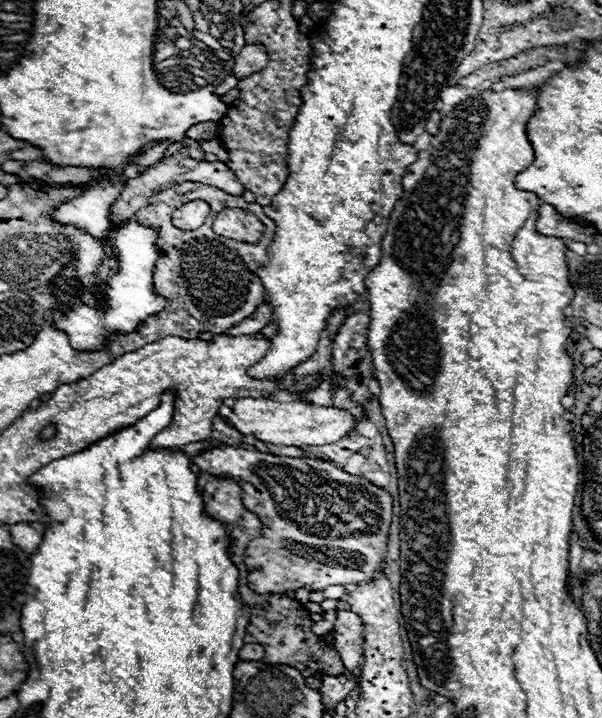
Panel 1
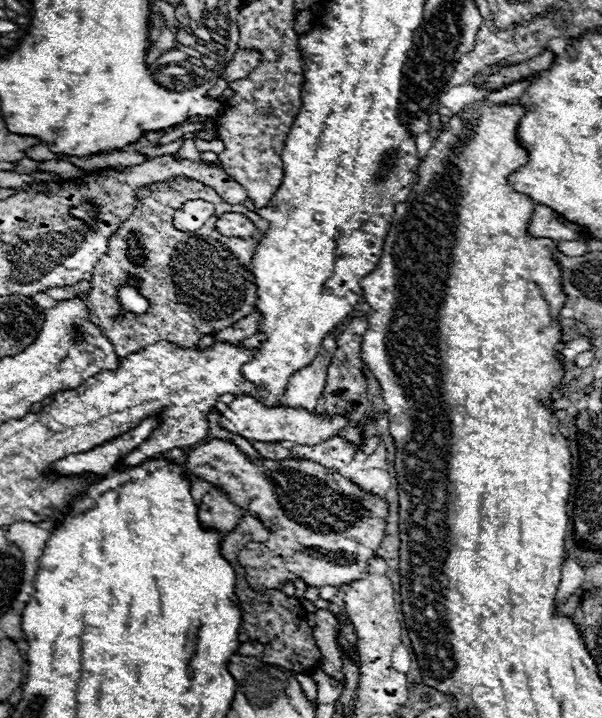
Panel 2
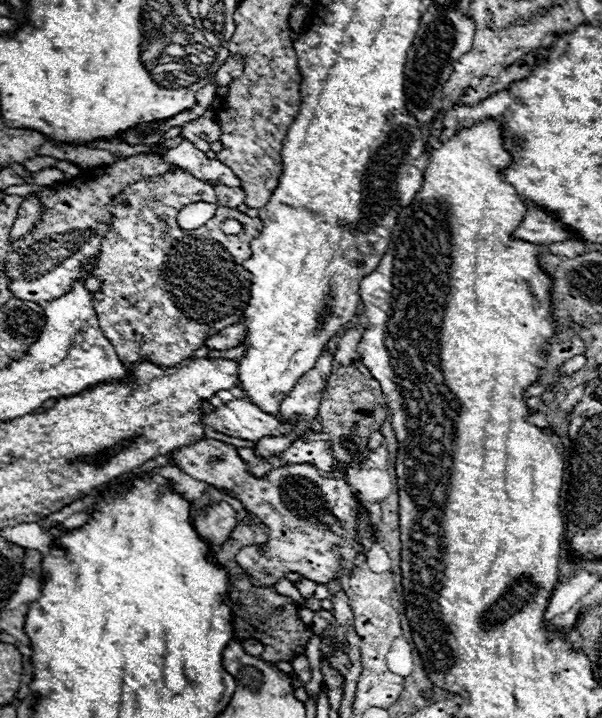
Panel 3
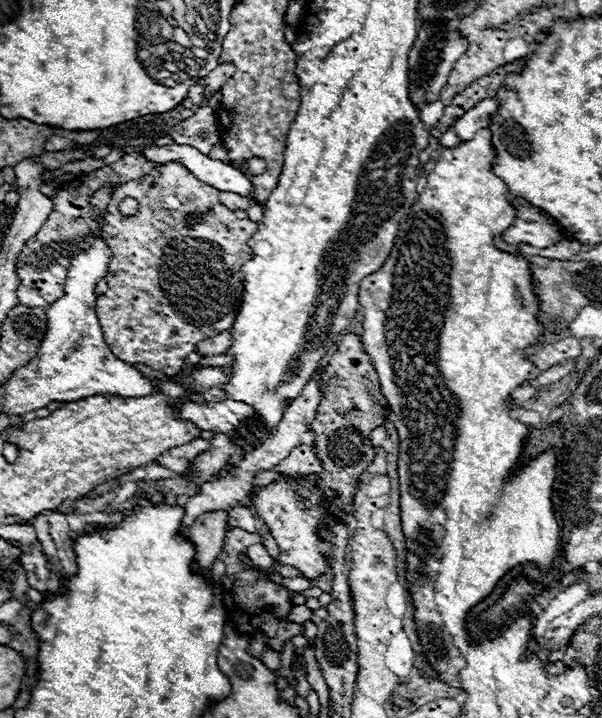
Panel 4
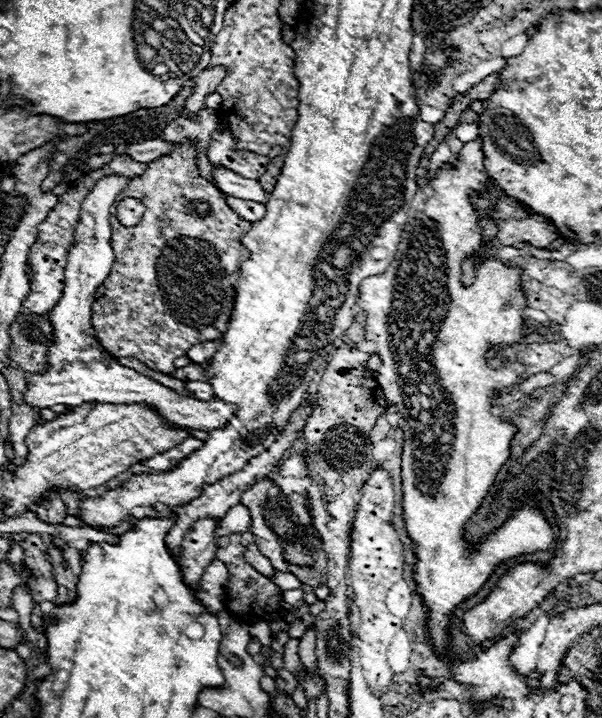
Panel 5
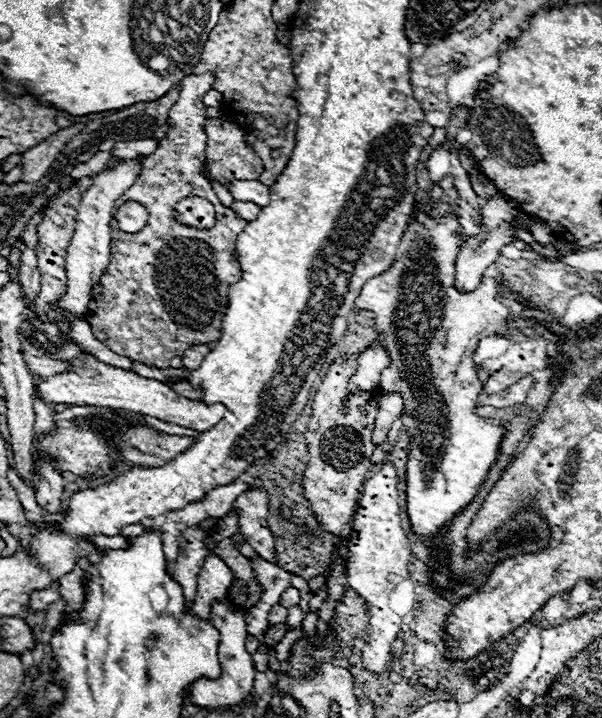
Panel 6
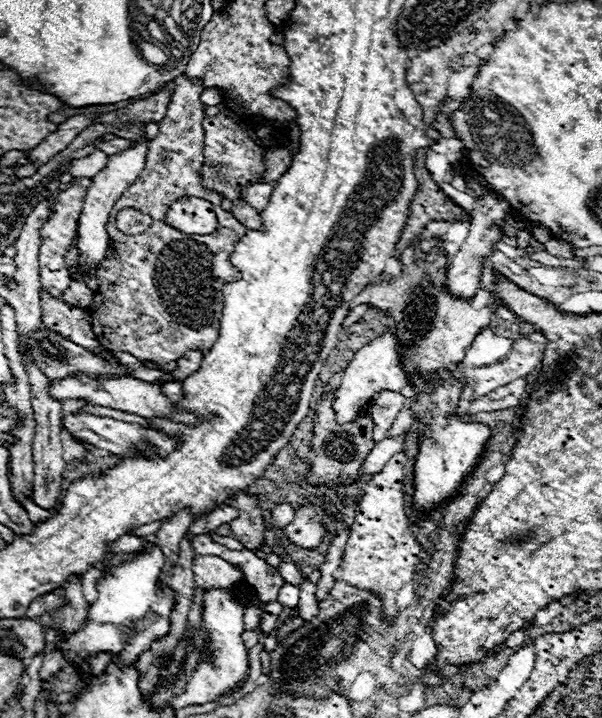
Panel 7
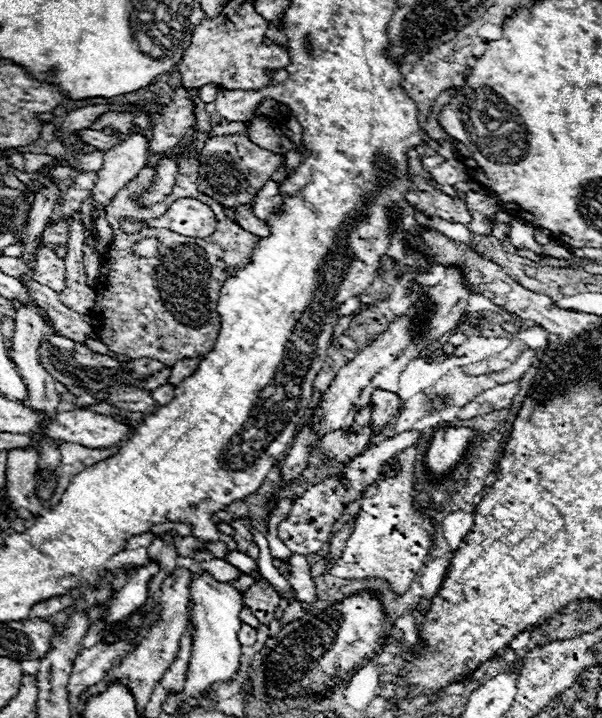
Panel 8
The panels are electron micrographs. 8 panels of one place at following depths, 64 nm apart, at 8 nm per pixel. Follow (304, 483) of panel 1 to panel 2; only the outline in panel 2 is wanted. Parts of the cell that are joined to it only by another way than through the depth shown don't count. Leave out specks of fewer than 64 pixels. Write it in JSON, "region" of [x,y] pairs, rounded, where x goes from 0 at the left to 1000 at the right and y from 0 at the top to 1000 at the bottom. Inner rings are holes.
{"region":[[[349,613],[336,621],[322,621],[312,630],[309,652],[316,660],[332,663],[365,680],[372,680],[382,694],[405,710],[425,716],[425,721],[445,735],[449,749],[435,758],[419,758],[415,769],[395,774],[395,783],[409,794],[409,808],[415,819],[425,822],[465,822],[472,811],[488,811],[498,805],[505,813],[535,819],[535,816],[565,816],[581,813],[611,799],[615,780],[628,772],[645,721],[645,699],[625,688],[598,682],[595,674],[571,666],[551,652],[542,652],[515,641],[449,641],[449,638],[412,638],[389,618],[372,613]]]}

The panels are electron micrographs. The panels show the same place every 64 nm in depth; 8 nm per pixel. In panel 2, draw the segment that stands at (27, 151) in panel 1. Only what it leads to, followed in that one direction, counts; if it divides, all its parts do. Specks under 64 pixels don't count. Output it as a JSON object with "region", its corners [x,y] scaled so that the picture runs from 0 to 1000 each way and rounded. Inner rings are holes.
{"region":[[[63,201],[60,206],[50,206],[50,209],[43,212],[43,220],[60,223],[60,226],[70,226],[70,223],[90,223],[90,220],[96,220],[96,217],[90,217],[90,214],[76,206],[76,201]]]}

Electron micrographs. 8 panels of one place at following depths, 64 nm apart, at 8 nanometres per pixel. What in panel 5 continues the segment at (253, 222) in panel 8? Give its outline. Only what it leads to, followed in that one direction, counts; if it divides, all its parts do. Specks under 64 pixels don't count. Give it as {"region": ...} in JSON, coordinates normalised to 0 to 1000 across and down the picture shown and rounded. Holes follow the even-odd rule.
{"region":[[[375,273],[375,284],[379,284],[395,301],[402,301],[402,304],[412,306],[412,309],[432,306],[432,304],[439,301],[439,295],[442,295],[439,284],[419,281],[419,279],[399,279],[399,276],[389,276],[389,273]]]}

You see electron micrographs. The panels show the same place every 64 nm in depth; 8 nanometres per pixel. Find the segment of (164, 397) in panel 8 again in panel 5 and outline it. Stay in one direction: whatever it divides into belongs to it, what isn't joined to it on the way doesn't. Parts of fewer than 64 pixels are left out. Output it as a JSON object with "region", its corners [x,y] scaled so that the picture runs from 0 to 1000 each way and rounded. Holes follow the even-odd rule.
{"region":[[[312,532],[312,540],[322,546],[326,554],[332,557],[355,557],[355,546],[352,546],[352,538],[342,535],[342,532]]]}

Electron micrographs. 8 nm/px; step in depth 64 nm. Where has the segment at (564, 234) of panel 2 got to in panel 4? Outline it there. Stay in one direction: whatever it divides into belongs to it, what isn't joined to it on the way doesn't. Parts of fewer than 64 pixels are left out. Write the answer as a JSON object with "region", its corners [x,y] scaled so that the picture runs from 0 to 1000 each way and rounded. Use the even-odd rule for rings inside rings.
{"region":[[[854,276],[854,284],[860,290],[860,304],[834,329],[844,340],[870,337],[887,345],[910,345],[937,334],[937,320],[907,295],[897,295],[897,290],[877,284],[877,279]]]}

